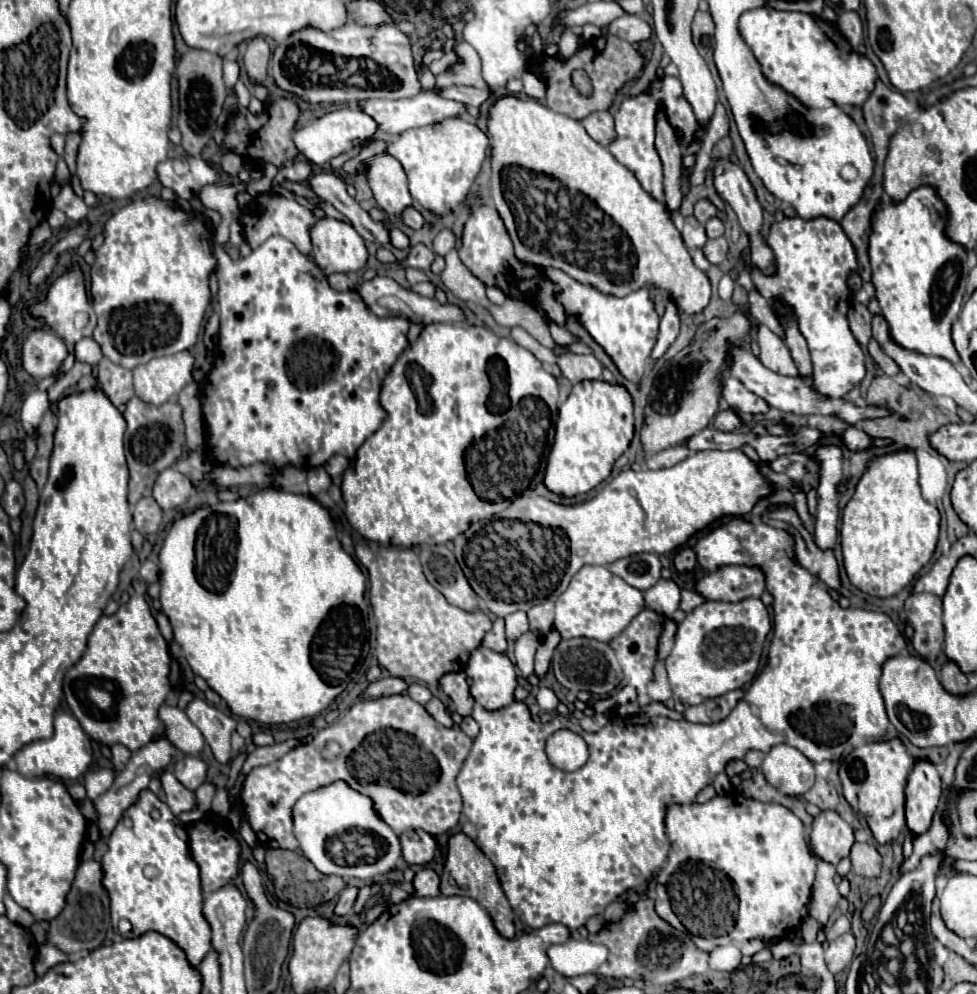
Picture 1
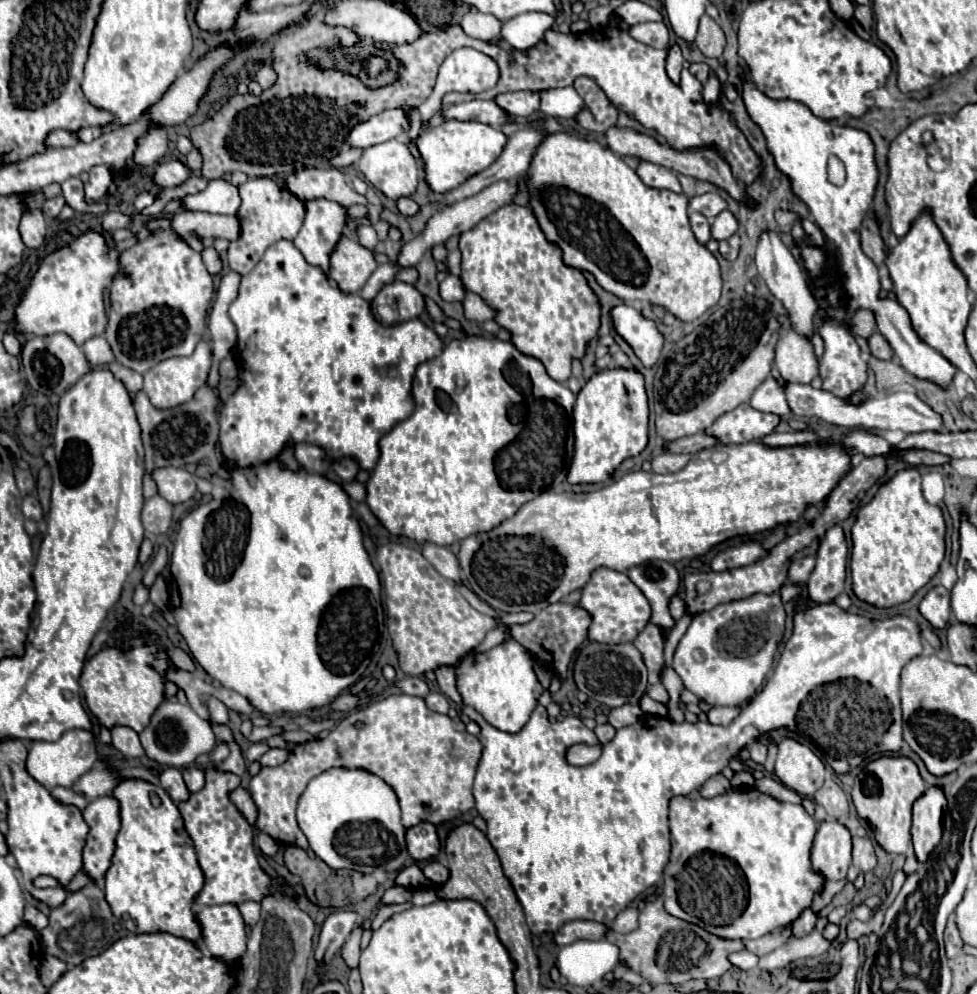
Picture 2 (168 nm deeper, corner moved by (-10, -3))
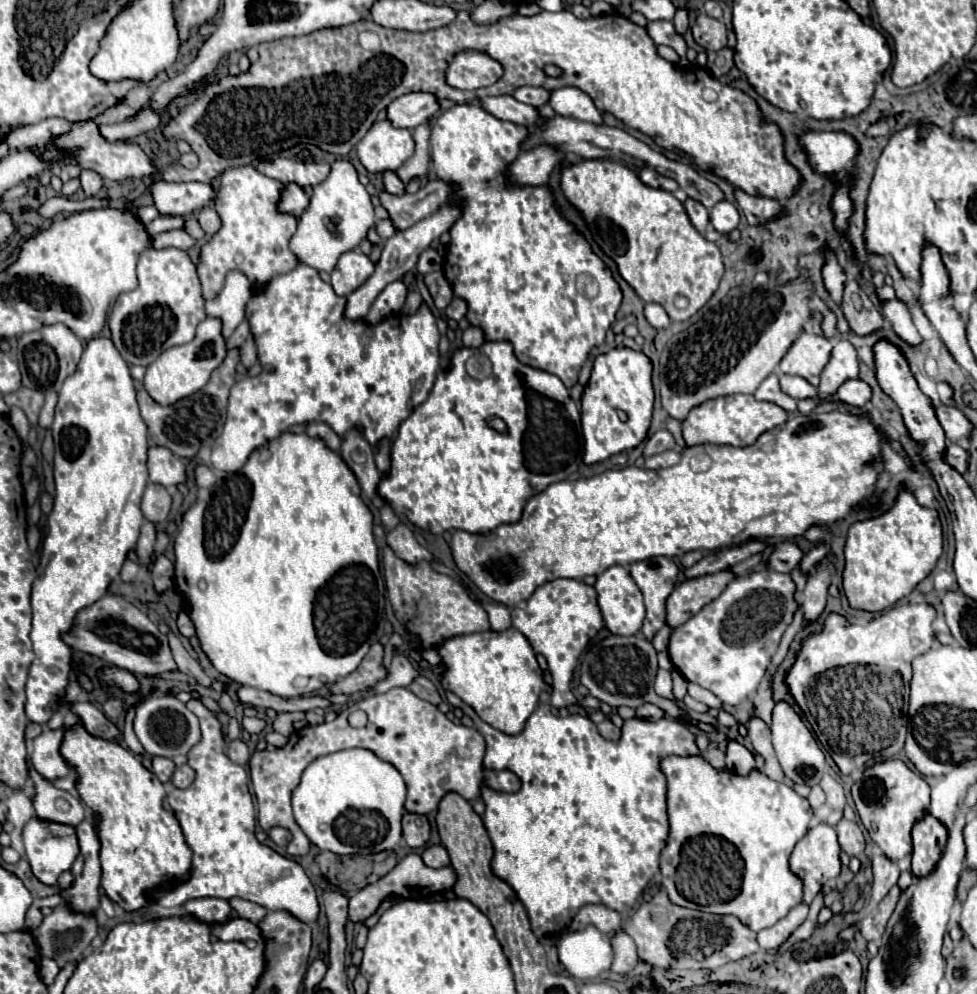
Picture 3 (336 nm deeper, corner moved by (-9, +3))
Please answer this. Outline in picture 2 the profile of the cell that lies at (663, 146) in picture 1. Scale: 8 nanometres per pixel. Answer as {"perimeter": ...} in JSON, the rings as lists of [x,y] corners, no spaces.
{"perimeter":[[[675,45],[669,49],[669,55],[667,55],[667,75],[669,79],[679,85],[679,73],[681,73],[681,65],[683,65],[683,57],[681,57],[681,49]]]}

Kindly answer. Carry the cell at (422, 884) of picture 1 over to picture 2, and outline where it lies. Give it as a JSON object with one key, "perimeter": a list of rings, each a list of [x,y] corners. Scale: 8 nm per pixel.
{"perimeter":[[[431,861],[423,867],[423,875],[435,885],[435,887],[441,887],[447,879],[449,879],[449,871],[439,863],[439,861]]]}

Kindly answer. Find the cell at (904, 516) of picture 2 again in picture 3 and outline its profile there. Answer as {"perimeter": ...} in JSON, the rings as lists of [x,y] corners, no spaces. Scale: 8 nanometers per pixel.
{"perimeter":[[[906,489],[898,495],[896,505],[880,517],[854,523],[848,529],[844,547],[844,593],[852,609],[882,611],[898,599],[910,595],[914,587],[934,569],[942,555],[942,527],[934,509],[920,507]]]}

